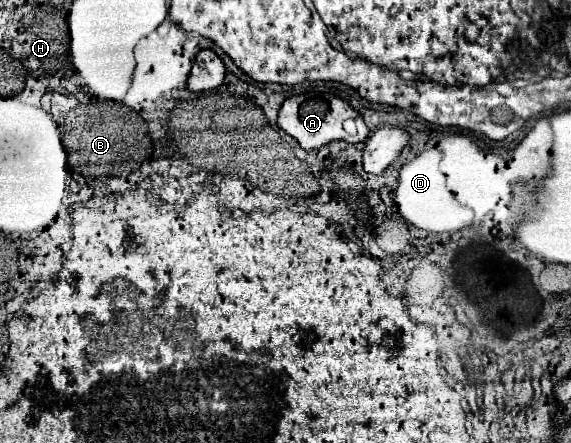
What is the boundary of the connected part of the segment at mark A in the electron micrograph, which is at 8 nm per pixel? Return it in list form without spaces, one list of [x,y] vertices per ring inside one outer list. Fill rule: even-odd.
[[[305,92],[305,94],[297,94],[297,96],[291,96],[283,102],[281,110],[279,110],[279,120],[277,124],[287,132],[291,134],[305,150],[317,150],[321,148],[323,144],[331,142],[331,140],[345,140],[345,142],[363,142],[365,136],[369,136],[369,130],[365,126],[365,120],[363,116],[343,98],[327,92],[327,94],[315,94],[315,92]],[[347,118],[355,118],[357,120],[357,134],[355,136],[349,136],[345,130],[343,130],[343,120]]]

